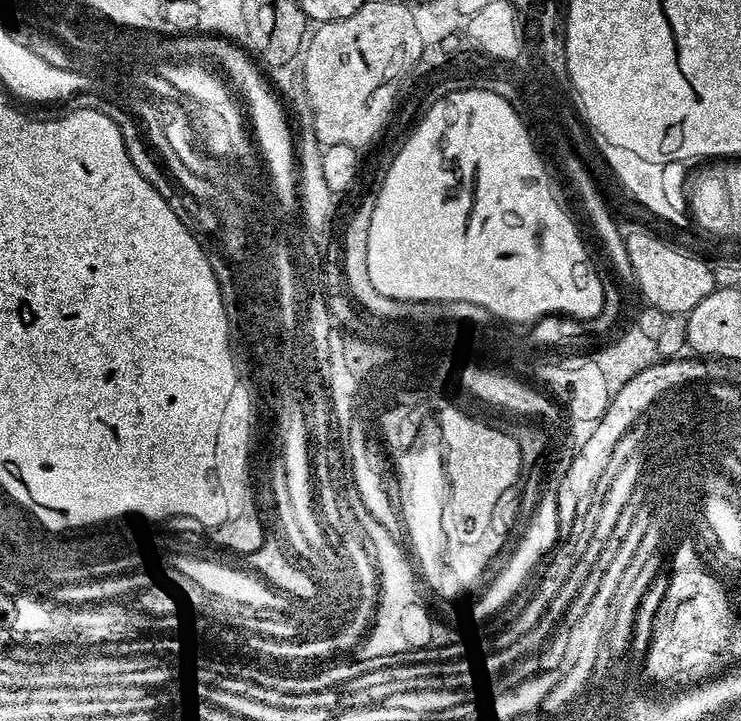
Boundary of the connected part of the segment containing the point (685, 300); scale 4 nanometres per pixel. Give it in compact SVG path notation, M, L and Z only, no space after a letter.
M624 222L619 227L630 266L633 268L635 287L640 287L640 292L649 305L657 307L665 314L687 314L717 287L711 263L675 248L675 243L661 240L642 226Z

